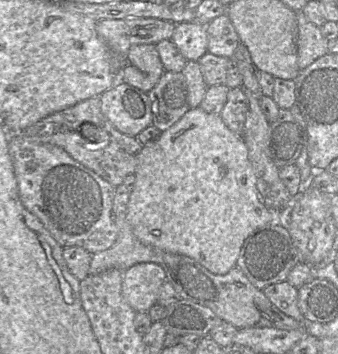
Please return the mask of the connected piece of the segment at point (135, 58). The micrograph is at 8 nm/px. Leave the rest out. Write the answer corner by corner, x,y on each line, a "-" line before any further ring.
156,44
130,47
120,80
145,93
150,91
165,72

